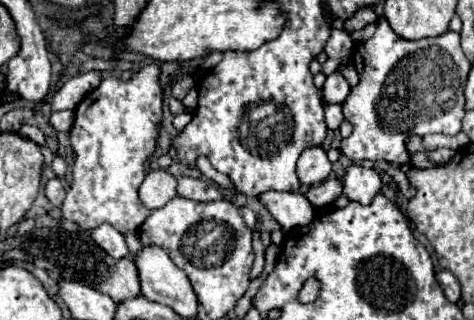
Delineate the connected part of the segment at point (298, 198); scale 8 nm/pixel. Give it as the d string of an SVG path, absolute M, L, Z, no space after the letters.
M268 190L260 194L258 200L268 208L268 212L286 232L298 226L308 226L316 214L312 204L300 192Z

